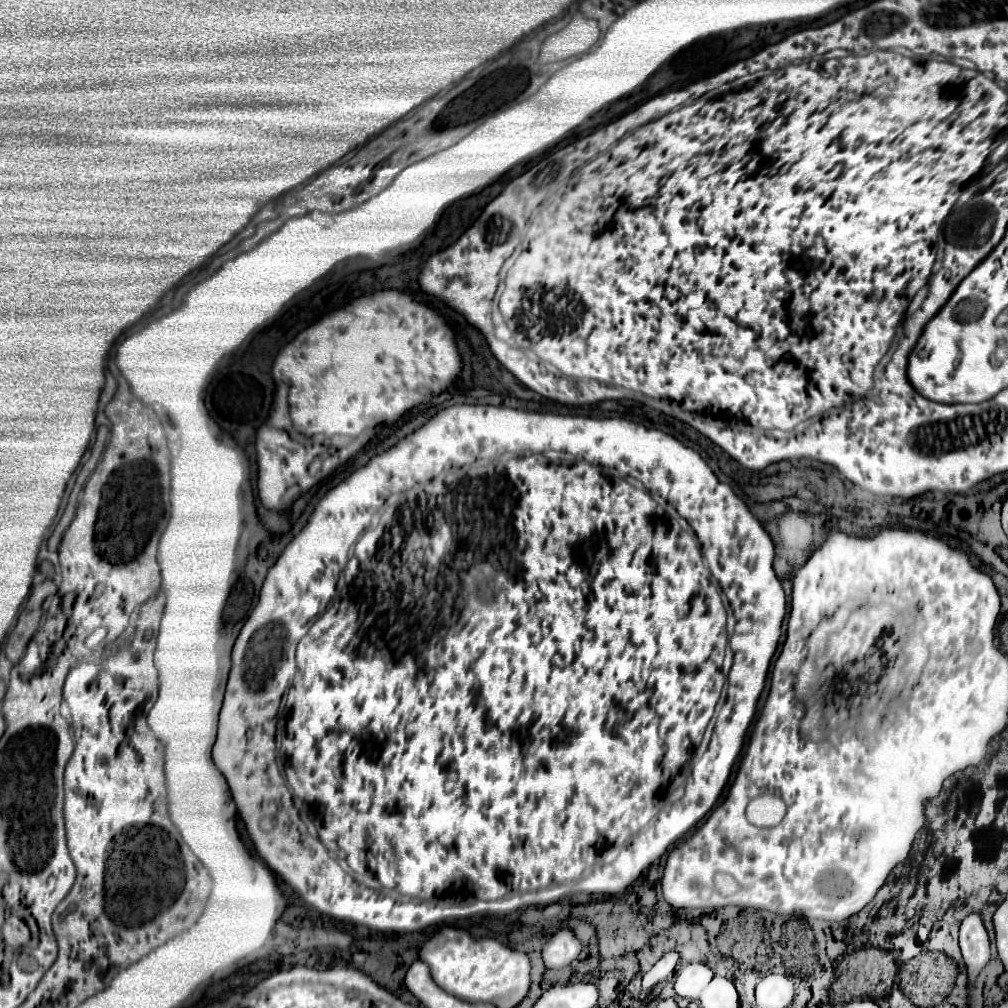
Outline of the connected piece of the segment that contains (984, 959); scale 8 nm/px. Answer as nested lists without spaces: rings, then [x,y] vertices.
[[[968,915],[960,925],[960,949],[968,969],[968,987],[972,989],[980,971],[988,965],[990,959],[990,941],[982,925],[980,915]]]

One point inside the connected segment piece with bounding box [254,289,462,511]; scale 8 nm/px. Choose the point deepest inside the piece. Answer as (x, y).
(365, 365)

